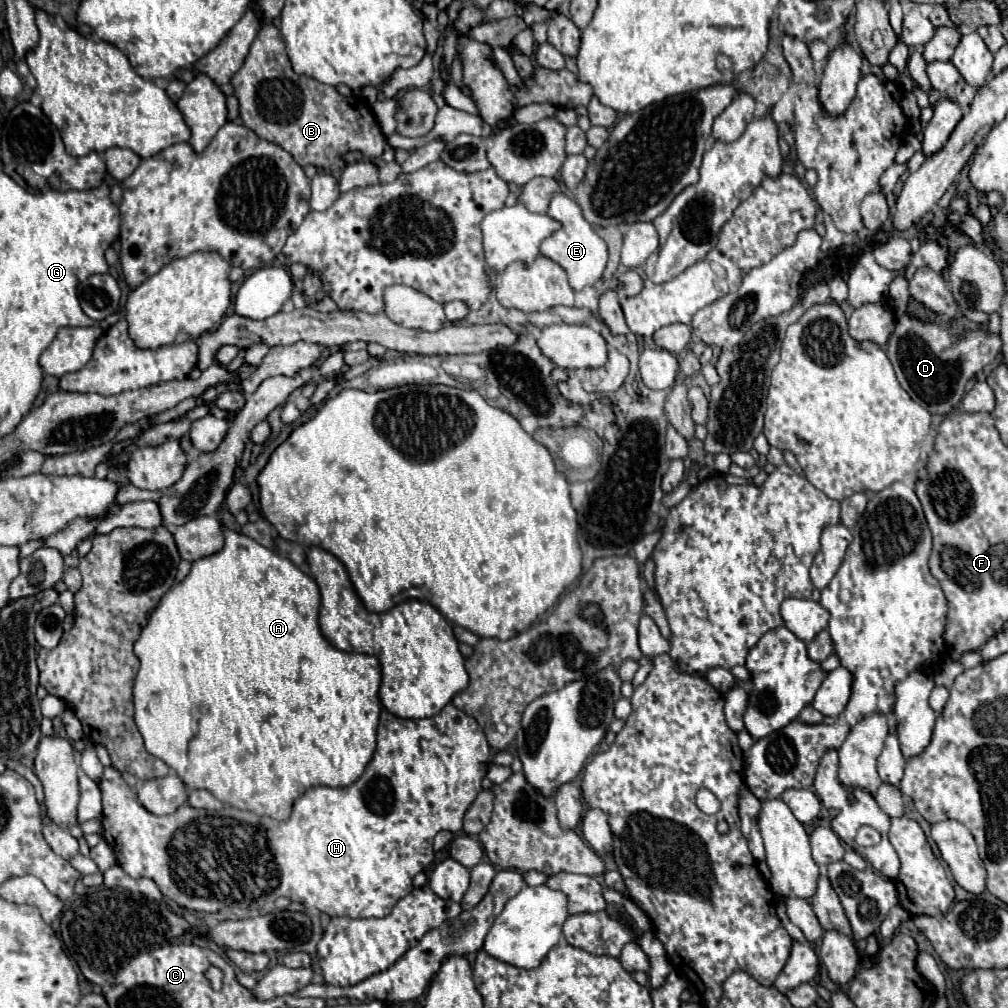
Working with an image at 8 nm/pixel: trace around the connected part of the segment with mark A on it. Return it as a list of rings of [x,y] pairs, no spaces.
[[[224,529],[224,537],[226,537],[226,545],[224,545],[222,551],[218,551],[218,553],[214,553],[214,555],[208,555],[208,557],[204,557],[204,559],[194,561],[190,573],[186,575],[186,579],[180,581],[178,585],[174,585],[174,587],[160,599],[158,607],[154,609],[154,613],[152,613],[150,619],[148,619],[148,625],[142,629],[138,641],[134,643],[134,651],[136,651],[136,655],[138,655],[138,659],[140,659],[140,669],[138,669],[138,673],[136,673],[133,685],[134,721],[138,731],[140,731],[142,737],[144,737],[146,751],[148,751],[150,755],[162,759],[168,767],[172,767],[172,769],[178,773],[178,777],[186,783],[188,789],[206,789],[206,791],[210,791],[216,799],[220,799],[222,803],[228,803],[228,805],[232,805],[232,807],[236,807],[236,809],[246,809],[246,811],[252,811],[252,813],[256,813],[256,815],[268,815],[268,817],[272,817],[272,819],[276,819],[276,821],[286,821],[286,819],[290,817],[290,813],[292,813],[294,801],[296,801],[298,797],[302,797],[302,793],[304,793],[308,787],[316,787],[316,785],[346,787],[346,785],[352,785],[352,783],[364,773],[364,769],[366,769],[366,765],[368,765],[368,761],[372,759],[374,749],[376,749],[377,727],[382,710],[378,696],[381,684],[380,663],[378,663],[378,659],[376,659],[374,655],[338,651],[336,647],[332,647],[332,645],[322,637],[320,627],[318,627],[318,607],[320,607],[320,591],[318,591],[318,585],[316,585],[316,581],[314,581],[312,577],[304,575],[290,559],[276,555],[274,551],[262,547],[260,543],[256,543],[254,539],[250,539],[250,537],[242,535],[242,533],[234,533],[234,531],[230,531],[230,529]]]

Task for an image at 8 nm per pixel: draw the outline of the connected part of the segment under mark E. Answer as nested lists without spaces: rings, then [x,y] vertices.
[[[556,193],[552,197],[546,215],[550,215],[554,221],[562,223],[562,227],[558,231],[554,231],[548,239],[542,241],[540,253],[544,257],[552,259],[554,263],[558,263],[568,273],[568,281],[570,281],[572,289],[580,291],[588,285],[594,285],[602,277],[606,261],[608,261],[606,243],[594,233],[592,225],[582,217],[582,209],[578,207],[578,203],[574,199],[570,199],[566,193]]]

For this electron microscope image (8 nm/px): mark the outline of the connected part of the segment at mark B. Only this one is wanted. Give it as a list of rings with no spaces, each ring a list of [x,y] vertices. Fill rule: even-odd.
[[[264,25],[258,31],[248,57],[244,59],[244,65],[232,77],[230,83],[234,87],[234,95],[240,101],[242,123],[248,129],[252,129],[258,137],[288,151],[294,157],[294,161],[302,167],[314,165],[314,167],[318,167],[318,171],[338,173],[340,169],[346,167],[346,161],[342,157],[350,151],[360,151],[364,155],[364,159],[380,157],[384,151],[384,145],[386,145],[384,135],[374,119],[374,113],[366,105],[366,101],[360,97],[354,97],[354,95],[342,97],[332,85],[322,85],[320,81],[316,81],[312,77],[294,73],[290,61],[288,61],[288,55],[284,51],[284,39],[274,25]]]

